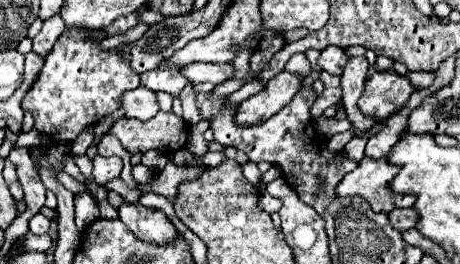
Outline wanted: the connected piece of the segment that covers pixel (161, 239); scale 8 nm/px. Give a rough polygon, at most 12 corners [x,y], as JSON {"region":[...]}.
{"region":[[124,203],[120,221],[154,245],[178,237],[160,209]]}

